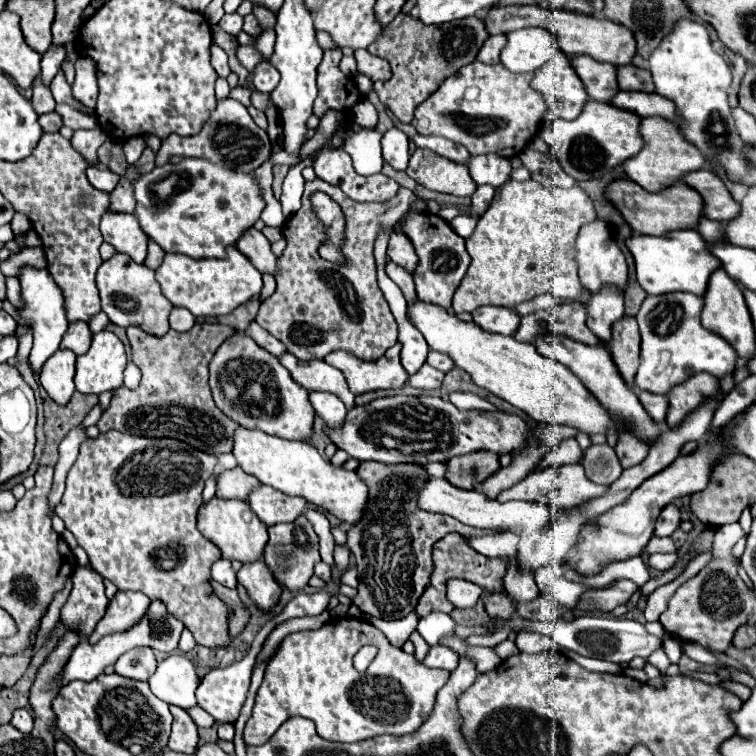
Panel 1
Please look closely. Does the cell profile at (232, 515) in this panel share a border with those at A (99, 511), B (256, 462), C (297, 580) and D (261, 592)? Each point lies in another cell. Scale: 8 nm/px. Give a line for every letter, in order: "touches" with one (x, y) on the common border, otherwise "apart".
A: touches (204, 535)
B: apart
C: touches (266, 543)
D: touches (252, 561)

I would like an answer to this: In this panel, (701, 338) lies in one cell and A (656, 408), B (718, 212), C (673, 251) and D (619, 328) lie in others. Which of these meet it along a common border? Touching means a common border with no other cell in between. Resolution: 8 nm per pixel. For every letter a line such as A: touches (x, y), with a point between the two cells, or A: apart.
A: touches (651, 392)
B: apart
C: touches (676, 291)
D: touches (639, 352)

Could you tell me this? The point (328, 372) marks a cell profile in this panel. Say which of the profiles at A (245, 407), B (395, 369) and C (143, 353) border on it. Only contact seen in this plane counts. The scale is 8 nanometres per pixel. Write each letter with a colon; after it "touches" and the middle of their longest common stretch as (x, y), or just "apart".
A: touches (291, 376)
B: touches (341, 373)
C: apart

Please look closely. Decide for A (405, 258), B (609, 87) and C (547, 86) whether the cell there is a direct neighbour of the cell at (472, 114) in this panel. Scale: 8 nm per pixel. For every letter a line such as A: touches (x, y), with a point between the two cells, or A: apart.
A: apart
B: apart
C: touches (538, 92)

